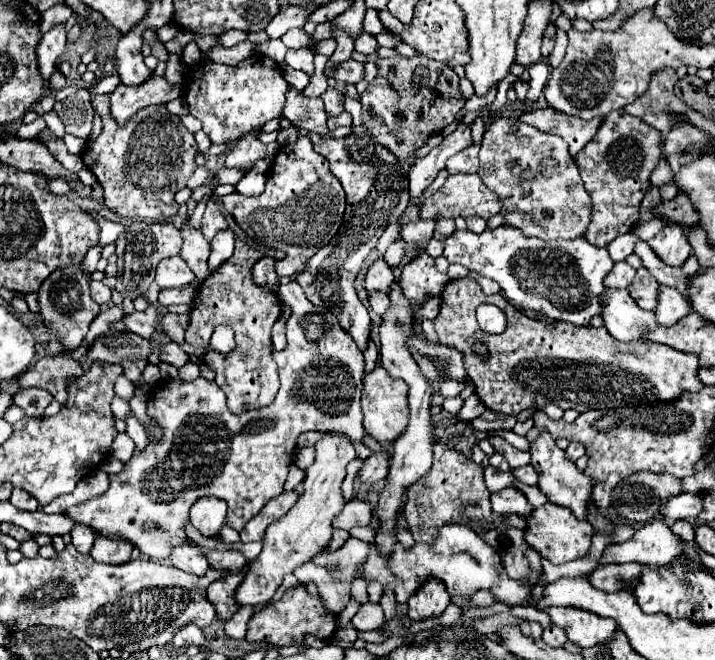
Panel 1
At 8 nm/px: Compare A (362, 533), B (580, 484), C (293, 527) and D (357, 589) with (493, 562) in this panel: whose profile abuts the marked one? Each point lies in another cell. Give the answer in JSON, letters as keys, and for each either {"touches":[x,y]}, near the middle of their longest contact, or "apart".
{"A":{"touches":[360,539]},"B":"apart","C":{"touches":[316,553]},"D":{"touches":[360,575]}}

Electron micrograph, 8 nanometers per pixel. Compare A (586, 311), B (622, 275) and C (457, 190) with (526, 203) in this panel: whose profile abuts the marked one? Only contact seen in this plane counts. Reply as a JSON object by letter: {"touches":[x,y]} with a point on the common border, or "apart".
{"A":{"touches":[537,236]},"B":"apart","C":{"touches":[492,190]}}

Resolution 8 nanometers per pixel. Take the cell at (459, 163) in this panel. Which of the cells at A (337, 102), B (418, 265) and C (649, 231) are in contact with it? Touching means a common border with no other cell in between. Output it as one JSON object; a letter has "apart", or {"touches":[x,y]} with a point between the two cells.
{"A":"apart","B":"apart","C":"apart"}

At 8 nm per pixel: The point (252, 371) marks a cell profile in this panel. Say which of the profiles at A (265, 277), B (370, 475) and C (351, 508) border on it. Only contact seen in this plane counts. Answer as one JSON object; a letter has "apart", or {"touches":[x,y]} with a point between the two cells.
{"A":{"touches":[253,278]},"B":"apart","C":"apart"}

